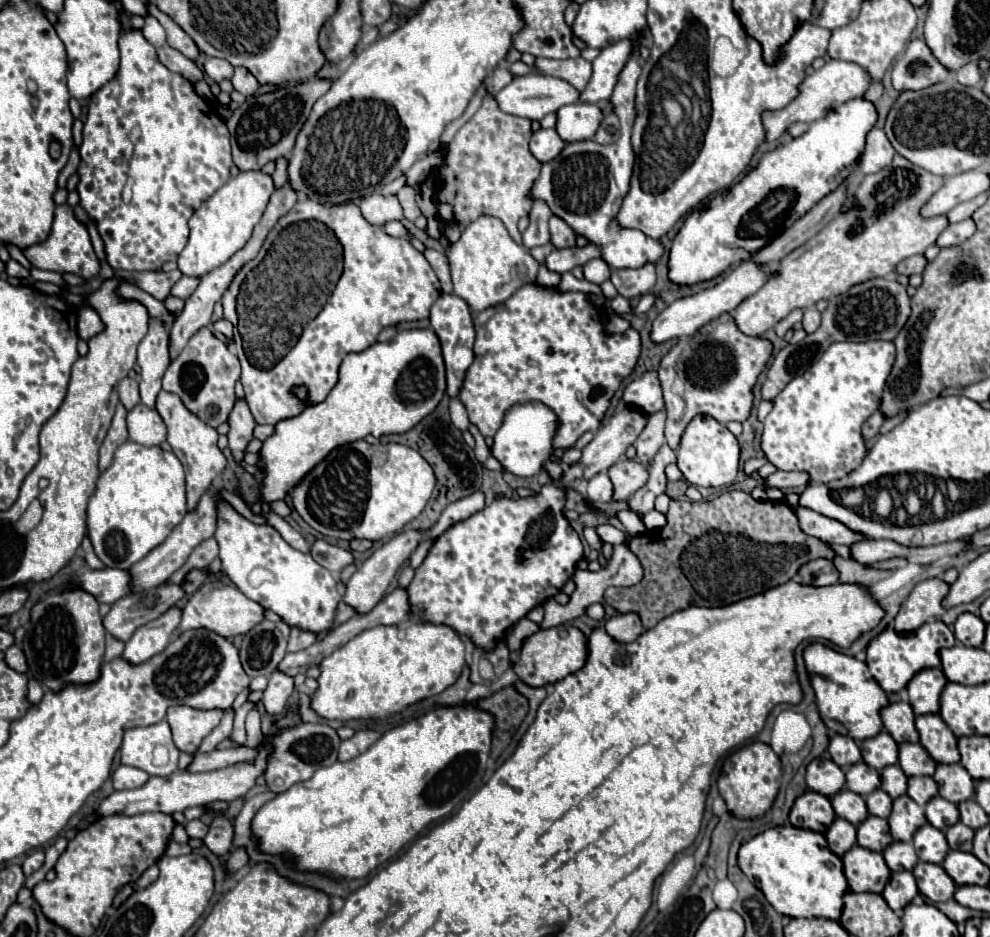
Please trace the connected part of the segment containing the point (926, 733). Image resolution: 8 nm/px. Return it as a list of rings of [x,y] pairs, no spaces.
[[[939,714],[917,716],[915,726],[917,726],[917,732],[921,736],[921,746],[929,752],[929,756],[937,764],[959,762],[957,738]]]

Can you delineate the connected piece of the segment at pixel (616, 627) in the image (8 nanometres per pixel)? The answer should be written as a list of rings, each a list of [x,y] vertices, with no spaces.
[[[619,614],[619,616],[613,616],[607,620],[605,632],[615,642],[627,644],[627,642],[637,640],[643,634],[643,626],[641,626],[641,620],[637,614]]]

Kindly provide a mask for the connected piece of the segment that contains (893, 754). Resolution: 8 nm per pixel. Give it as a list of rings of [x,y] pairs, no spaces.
[[[879,732],[873,738],[861,742],[861,756],[863,760],[873,766],[875,770],[883,770],[889,764],[897,764],[897,744],[889,738],[889,732]]]

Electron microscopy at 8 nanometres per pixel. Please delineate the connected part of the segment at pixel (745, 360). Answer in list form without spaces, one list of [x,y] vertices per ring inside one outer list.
[[[723,314],[703,326],[695,336],[679,340],[679,344],[661,360],[659,380],[665,396],[667,424],[665,440],[677,450],[685,426],[693,416],[703,414],[715,418],[719,424],[731,420],[745,422],[753,406],[753,386],[771,356],[771,342],[763,338],[749,338],[733,326],[731,314]]]

